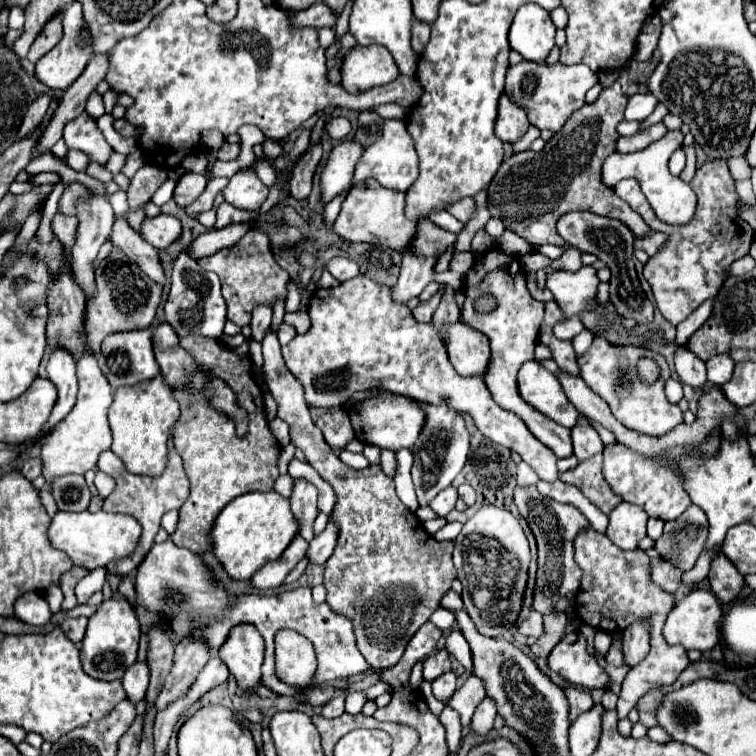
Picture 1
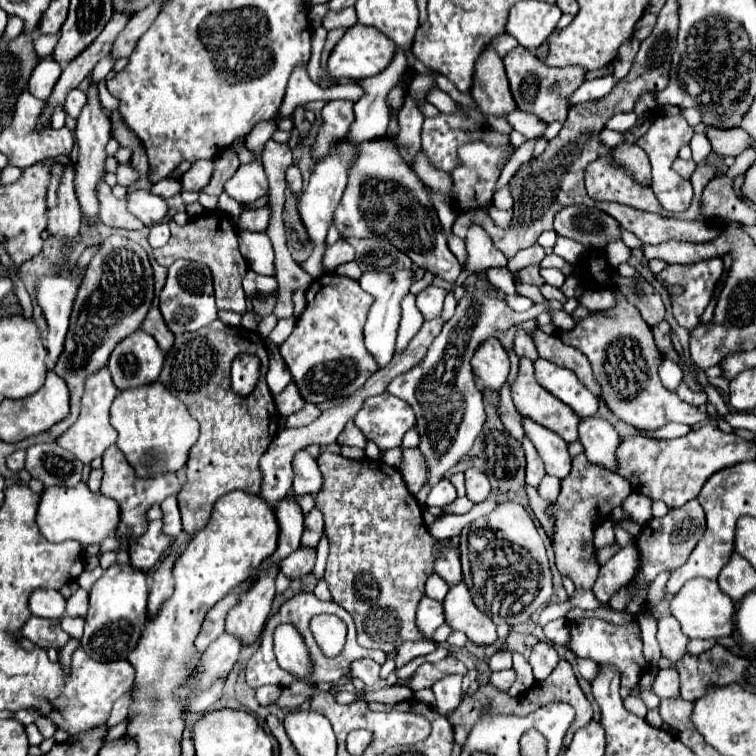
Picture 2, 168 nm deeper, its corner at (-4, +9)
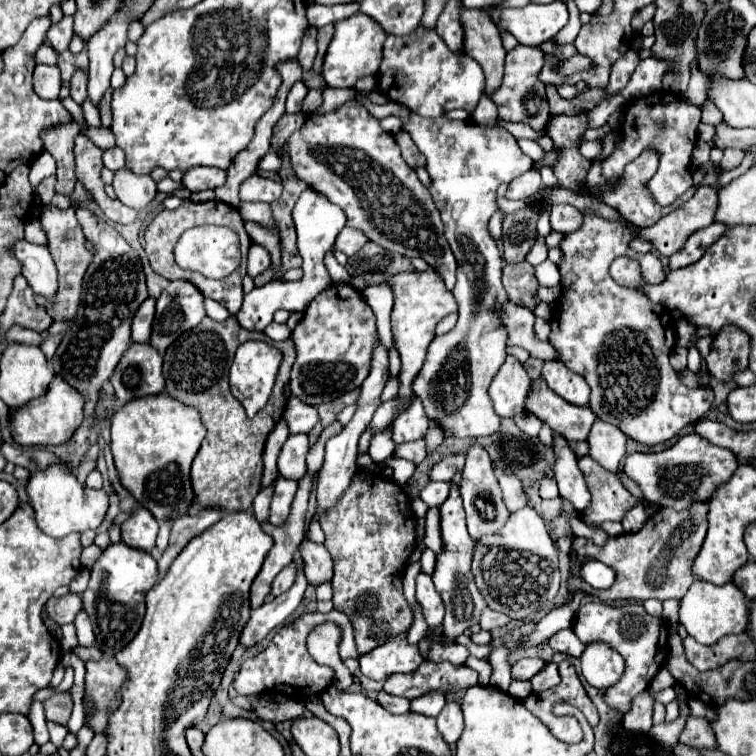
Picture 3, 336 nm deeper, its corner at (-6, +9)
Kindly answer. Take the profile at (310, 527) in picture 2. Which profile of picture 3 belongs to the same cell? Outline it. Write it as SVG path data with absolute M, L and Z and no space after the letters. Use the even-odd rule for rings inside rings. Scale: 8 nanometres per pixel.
M307 537L307 539L303 539L299 551L301 551L303 563L305 563L305 577L309 583L319 585L321 581L331 579L333 561L331 561L329 551L323 545L317 545Z

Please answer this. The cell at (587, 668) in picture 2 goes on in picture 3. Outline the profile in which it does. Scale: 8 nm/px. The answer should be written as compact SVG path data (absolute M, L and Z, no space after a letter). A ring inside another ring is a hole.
M571 628L555 633L549 639L549 645L553 648L553 651L567 653L571 657L579 657L583 653L583 649L585 649L585 645L575 637L575 633L571 631Z

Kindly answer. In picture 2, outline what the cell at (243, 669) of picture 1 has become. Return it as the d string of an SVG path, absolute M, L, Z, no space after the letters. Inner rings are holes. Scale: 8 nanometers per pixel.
M269 569L249 593L241 593L241 601L229 611L225 619L225 629L243 639L245 645L251 645L259 639L263 623L271 611L275 599L275 577L279 569Z

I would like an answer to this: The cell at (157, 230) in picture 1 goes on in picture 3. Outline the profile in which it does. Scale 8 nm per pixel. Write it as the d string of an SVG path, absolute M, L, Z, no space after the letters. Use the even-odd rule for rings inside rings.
M127 167L115 173L113 189L117 193L117 199L135 211L147 209L157 195L157 183L149 175L135 177Z

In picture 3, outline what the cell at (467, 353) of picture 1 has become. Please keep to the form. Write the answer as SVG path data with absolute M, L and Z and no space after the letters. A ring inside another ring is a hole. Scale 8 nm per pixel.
M507 355L505 363L499 367L491 381L489 395L493 399L499 417L513 417L523 411L525 397L531 387L531 377L515 357Z

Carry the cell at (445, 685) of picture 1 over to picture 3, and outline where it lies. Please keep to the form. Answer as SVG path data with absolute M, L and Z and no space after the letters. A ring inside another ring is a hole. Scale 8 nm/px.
M449 699L443 711L437 715L437 727L449 745L453 745L459 739L463 731L463 711L455 699Z

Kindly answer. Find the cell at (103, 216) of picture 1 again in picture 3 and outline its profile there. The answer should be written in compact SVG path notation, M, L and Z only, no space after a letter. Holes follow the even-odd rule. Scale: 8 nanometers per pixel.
M115 11L115 15L103 25L97 37L87 43L89 49L89 83L87 93L93 107L101 105L105 91L109 89L109 77L113 73L113 55L127 43L129 15Z

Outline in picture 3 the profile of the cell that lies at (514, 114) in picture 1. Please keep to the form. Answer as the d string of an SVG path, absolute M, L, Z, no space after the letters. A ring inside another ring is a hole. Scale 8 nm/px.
M463 9L465 55L475 59L485 73L485 95L491 97L503 81L505 49L491 15L481 9Z

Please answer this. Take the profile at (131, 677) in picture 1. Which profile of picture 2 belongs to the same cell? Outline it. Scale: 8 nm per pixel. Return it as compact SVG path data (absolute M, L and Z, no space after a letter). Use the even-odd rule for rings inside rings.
M131 691L125 693L115 705L113 705L113 711L111 711L111 717L107 719L107 727L115 727L117 723L121 723L125 717L127 717L127 711L129 711L129 705L131 705Z

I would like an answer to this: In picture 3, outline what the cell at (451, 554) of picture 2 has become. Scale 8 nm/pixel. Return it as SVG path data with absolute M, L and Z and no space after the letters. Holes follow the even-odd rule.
M431 507L425 517L425 545L437 555L443 551L443 539L441 539L441 525L439 525L439 509Z

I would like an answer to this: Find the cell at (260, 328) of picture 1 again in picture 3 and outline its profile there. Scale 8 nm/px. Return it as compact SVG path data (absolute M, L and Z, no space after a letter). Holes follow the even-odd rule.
M251 245L249 259L247 259L247 275L255 279L259 273L263 273L271 265L269 253L261 245Z

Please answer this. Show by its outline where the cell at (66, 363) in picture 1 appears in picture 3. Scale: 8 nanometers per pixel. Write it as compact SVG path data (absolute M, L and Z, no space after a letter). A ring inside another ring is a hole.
M27 239L17 241L15 255L23 265L23 277L33 287L35 295L53 303L57 297L57 269L49 255L49 249L43 245L29 243Z

